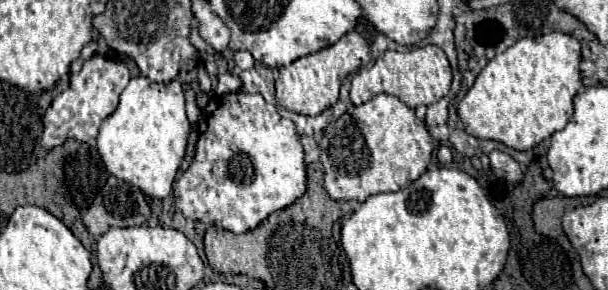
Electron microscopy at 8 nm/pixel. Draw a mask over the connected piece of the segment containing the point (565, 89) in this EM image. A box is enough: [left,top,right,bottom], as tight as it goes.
[457,32,581,150]

